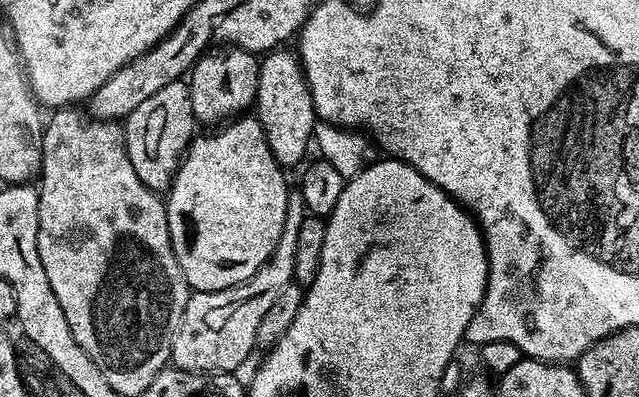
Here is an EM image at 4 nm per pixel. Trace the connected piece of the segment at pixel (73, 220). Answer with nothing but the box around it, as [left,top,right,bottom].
[37,107,189,371]

